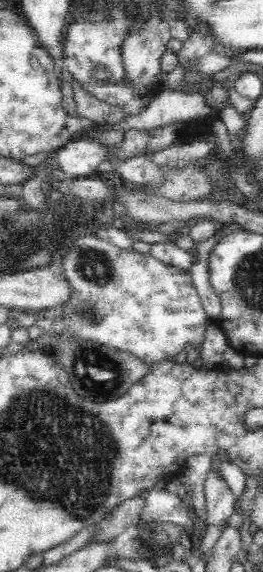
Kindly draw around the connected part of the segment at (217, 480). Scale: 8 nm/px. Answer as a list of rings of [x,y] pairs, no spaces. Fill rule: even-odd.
[[[210,467],[205,482],[205,497],[208,505],[208,519],[205,524],[219,524],[228,520],[234,512],[234,496],[227,486],[227,481],[221,477],[219,467]]]

